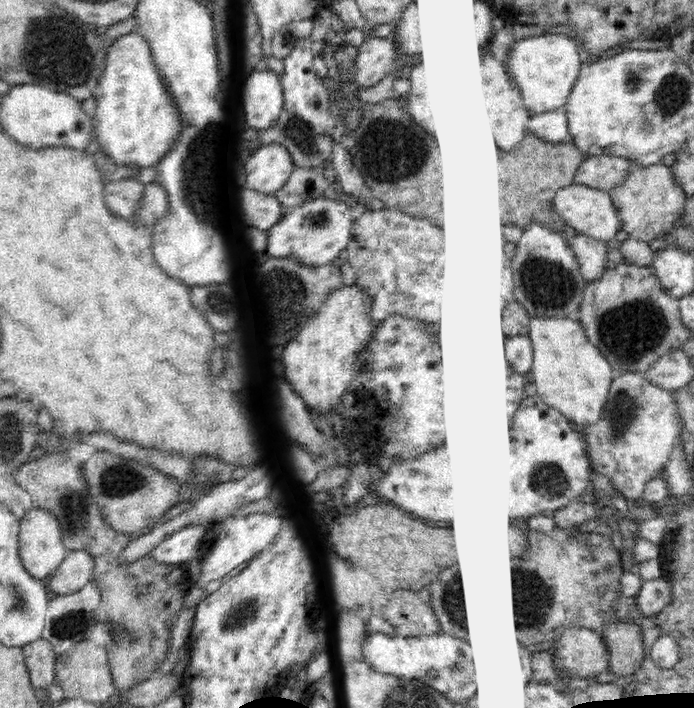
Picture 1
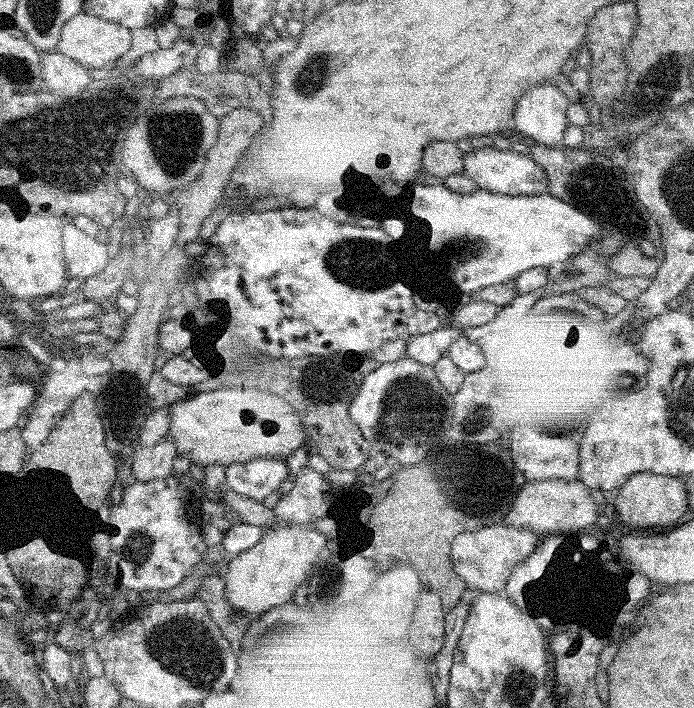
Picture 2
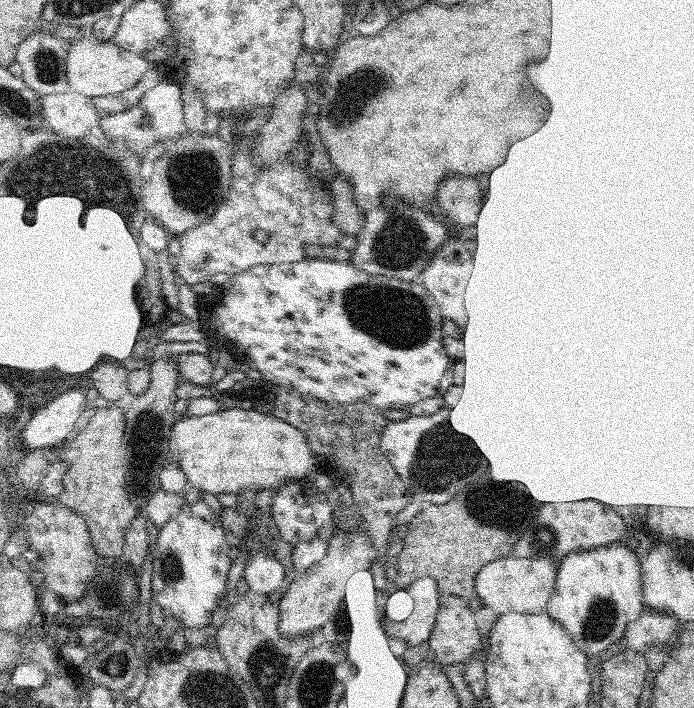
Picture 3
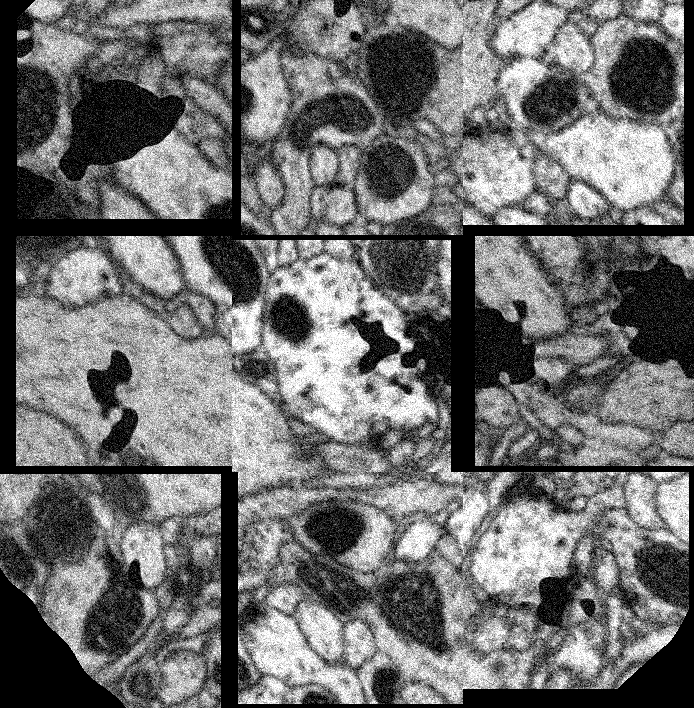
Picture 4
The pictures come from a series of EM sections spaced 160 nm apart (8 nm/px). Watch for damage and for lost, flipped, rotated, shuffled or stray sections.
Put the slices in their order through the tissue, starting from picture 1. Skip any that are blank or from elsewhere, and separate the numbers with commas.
1, 4, 2, 3

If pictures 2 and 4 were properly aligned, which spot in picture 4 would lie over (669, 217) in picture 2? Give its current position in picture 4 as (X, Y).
(67, 91)

